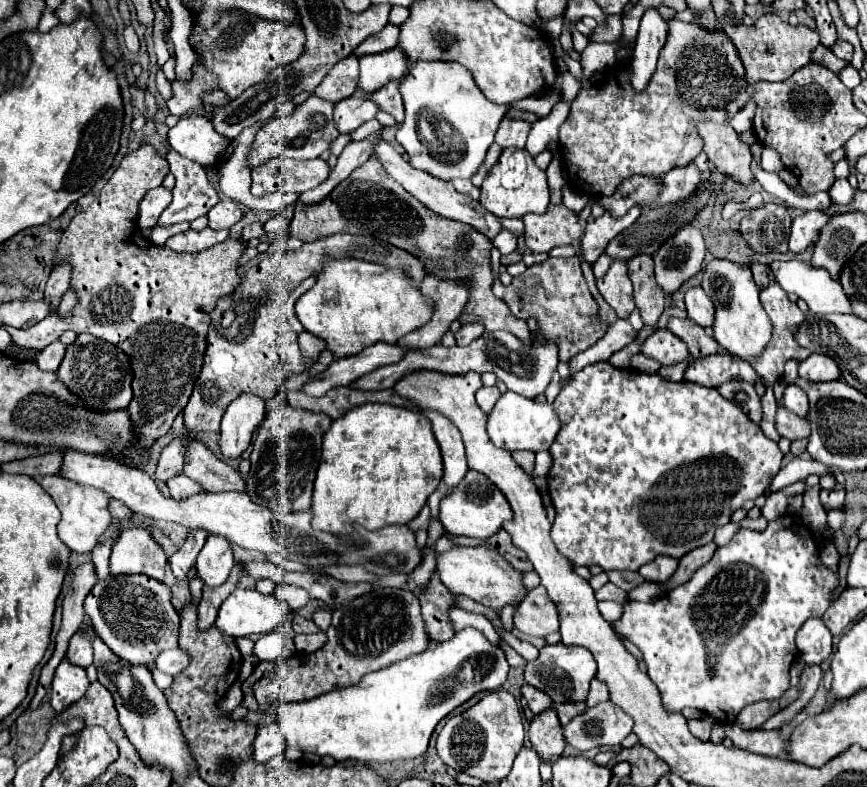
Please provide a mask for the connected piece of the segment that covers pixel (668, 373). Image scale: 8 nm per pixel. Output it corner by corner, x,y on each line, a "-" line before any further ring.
689,360
681,362
681,364
675,364
675,366
663,366
663,368
659,368
659,370
657,370
657,374
659,374
659,376
663,376
665,380
679,382
679,380
683,380
683,370
687,368
687,362
689,362

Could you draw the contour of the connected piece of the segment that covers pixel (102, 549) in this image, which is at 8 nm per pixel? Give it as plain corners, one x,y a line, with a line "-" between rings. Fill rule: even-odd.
105,542
105,544
99,544
95,546
95,550
91,552
93,558
93,566
95,566
95,572
97,572
97,578
99,580
107,580
109,578
109,556
111,556
111,542

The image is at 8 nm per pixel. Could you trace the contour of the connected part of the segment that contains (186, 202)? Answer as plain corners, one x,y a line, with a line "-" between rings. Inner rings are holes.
175,150
167,156
169,168
175,174
173,202
161,212
157,225
173,226
177,222
193,222
205,216
219,200
217,190
207,182
205,168
189,158
183,158

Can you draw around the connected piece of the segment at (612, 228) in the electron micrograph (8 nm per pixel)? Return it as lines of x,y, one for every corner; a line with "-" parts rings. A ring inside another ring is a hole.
633,206
625,216
617,218
611,212
605,212
597,220
589,222
585,236
581,240
585,260
593,264
603,254
607,242
613,240
617,234
621,234
625,228
629,228
639,216
641,216
641,206

